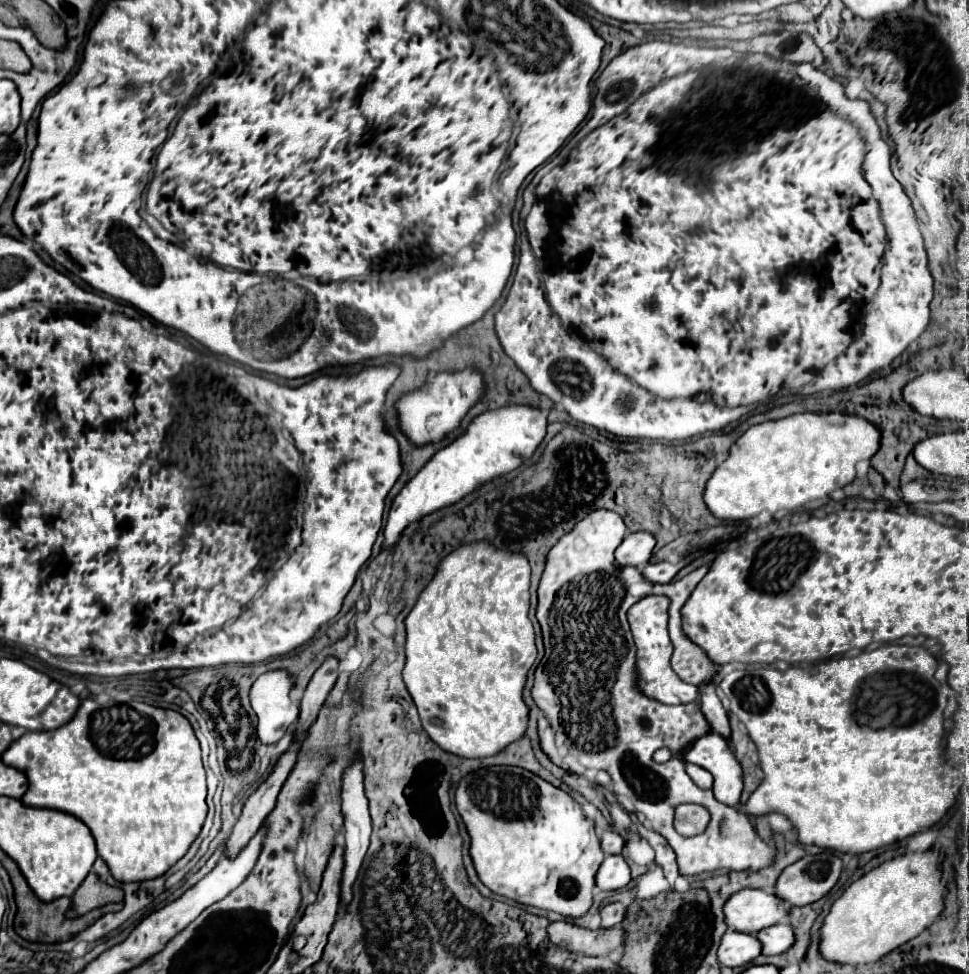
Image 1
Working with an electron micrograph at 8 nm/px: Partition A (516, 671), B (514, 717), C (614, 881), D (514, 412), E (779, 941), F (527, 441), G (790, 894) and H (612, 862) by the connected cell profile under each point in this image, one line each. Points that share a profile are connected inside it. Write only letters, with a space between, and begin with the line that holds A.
A B
C H
D F
E
G

